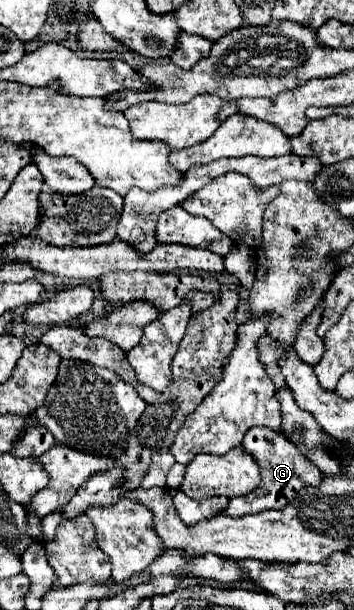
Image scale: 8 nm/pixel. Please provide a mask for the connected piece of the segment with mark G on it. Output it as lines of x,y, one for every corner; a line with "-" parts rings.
250,428
248,434
244,436
242,446
258,462
262,474
262,486
258,486
258,490
252,490
246,496
232,498
230,506
224,510
224,514
228,516
244,516
262,510
284,508
286,502
290,502
302,486
310,486
310,484
316,486
322,480
322,472
310,460
306,460
296,446
284,434
274,434
270,428

